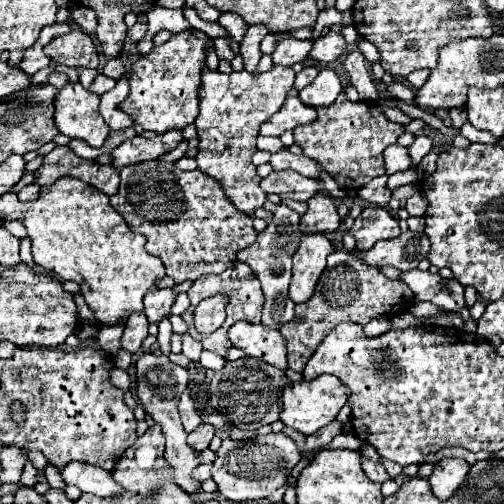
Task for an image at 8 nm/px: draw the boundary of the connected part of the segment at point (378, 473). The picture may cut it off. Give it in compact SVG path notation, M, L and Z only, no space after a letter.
M362 456L362 468L364 468L366 476L368 476L372 482L384 484L386 480L390 480L390 476L386 474L386 470L384 470L384 466L382 466L380 462L372 462L372 460L368 460L368 458Z

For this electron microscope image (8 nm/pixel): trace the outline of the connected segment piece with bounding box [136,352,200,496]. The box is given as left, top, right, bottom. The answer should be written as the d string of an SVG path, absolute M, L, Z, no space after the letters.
M146 352L136 362L136 396L140 404L144 406L146 414L152 416L156 424L160 424L162 434L166 436L166 460L174 468L174 482L184 488L188 494L196 494L200 490L200 484L190 476L192 470L200 464L198 452L192 450L186 444L186 430L182 426L180 414L178 414L178 400L188 386L188 370L182 366L172 364L166 356L156 356L152 352Z

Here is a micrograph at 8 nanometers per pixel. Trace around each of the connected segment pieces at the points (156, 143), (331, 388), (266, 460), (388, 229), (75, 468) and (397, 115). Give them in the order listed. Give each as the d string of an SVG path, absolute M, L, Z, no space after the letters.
M172 128L170 132L156 134L150 140L148 138L134 136L132 140L122 142L118 148L114 148L110 152L112 166L120 170L120 168L130 166L130 164L138 164L138 162L146 162L146 160L160 158L162 154L174 150L182 140L184 140L182 128Z
M320 376L316 380L302 380L302 382L294 382L290 386L284 388L282 394L282 414L280 420L298 430L304 436L314 434L316 430L324 428L326 424L330 424L332 420L336 420L340 408L346 404L350 396L350 388L346 388L342 384L342 380L338 380L336 376Z
M268 432L252 440L222 440L216 452L216 462L212 466L212 478L218 484L218 492L234 502L260 500L284 486L292 468L300 462L302 454L292 438L282 432Z
M368 206L356 218L350 232L356 238L356 248L366 250L372 248L378 240L396 238L400 234L400 226L398 220L386 208Z
M74 462L74 464L68 464L64 470L60 470L60 474L62 474L66 484L74 484L82 492L98 494L102 498L124 494L122 486L118 486L114 482L114 478L108 470L102 470L102 468L92 466L92 464Z
M382 106L382 110L384 110L384 114L386 114L392 122L402 122L402 126L408 126L408 124L412 122L412 118L406 116L404 112L400 112L398 108L384 108L384 106Z

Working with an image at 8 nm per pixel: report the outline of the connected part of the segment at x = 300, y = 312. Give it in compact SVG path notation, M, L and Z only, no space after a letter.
M332 252L314 296L308 302L298 304L294 320L280 328L282 336L288 342L288 366L294 372L302 372L310 356L316 352L318 344L334 330L336 324L356 322L364 326L378 316L388 316L394 310L406 310L412 302L414 294L404 282L386 278L378 268L370 268L366 262L360 262L352 252Z

